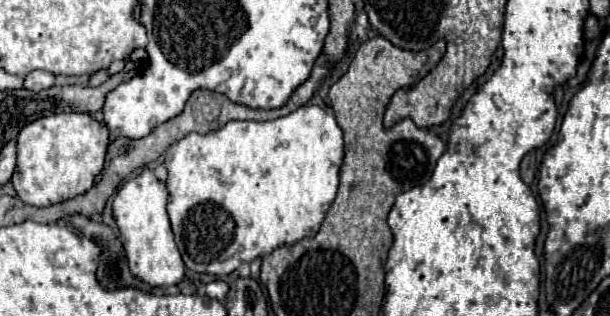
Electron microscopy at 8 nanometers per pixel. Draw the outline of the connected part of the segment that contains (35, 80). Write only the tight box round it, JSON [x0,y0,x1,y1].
[24,70,54,92]

